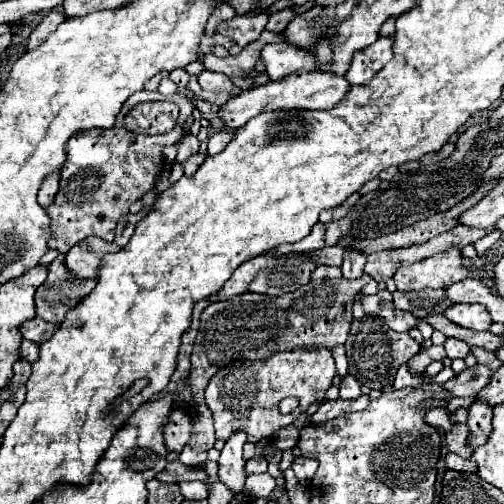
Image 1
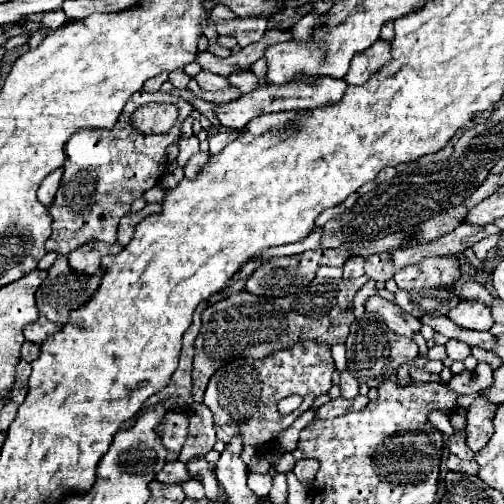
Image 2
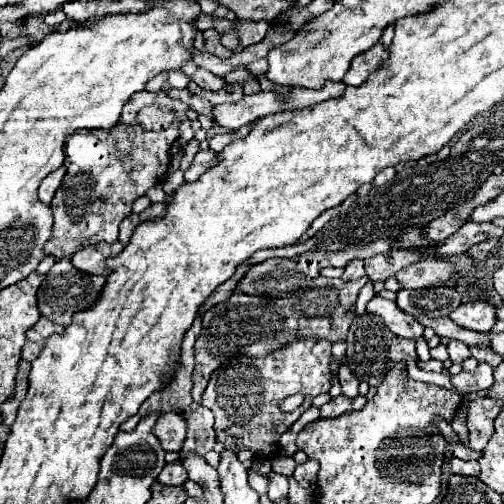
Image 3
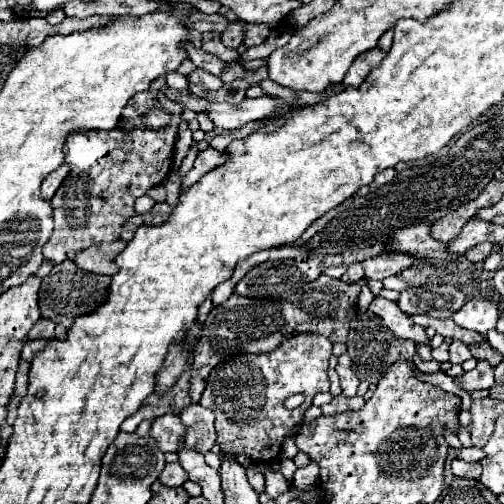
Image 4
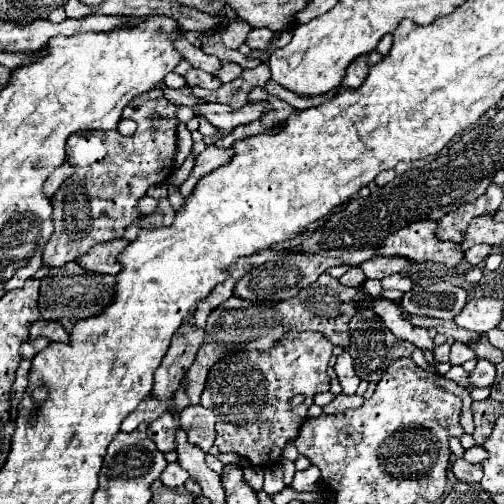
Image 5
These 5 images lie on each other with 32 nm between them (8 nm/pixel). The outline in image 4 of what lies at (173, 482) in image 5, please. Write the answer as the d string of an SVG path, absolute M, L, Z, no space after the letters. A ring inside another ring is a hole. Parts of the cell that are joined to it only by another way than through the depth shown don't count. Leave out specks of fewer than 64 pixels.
M174 462L174 464L166 464L166 468L160 474L160 482L166 486L182 486L188 480L188 474L184 472L184 468Z

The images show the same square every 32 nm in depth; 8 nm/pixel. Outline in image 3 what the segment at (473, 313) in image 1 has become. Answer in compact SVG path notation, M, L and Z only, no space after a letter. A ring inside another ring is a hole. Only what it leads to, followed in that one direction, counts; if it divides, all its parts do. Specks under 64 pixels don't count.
M468 300L456 308L450 318L468 330L490 332L496 324L496 306L488 300Z

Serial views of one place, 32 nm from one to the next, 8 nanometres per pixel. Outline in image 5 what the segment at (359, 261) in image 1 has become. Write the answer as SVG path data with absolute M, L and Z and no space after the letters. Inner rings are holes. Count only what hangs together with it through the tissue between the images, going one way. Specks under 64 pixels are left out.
M352 266L352 268L340 278L340 284L344 284L344 286L362 286L364 280L366 280L364 272L362 272L358 266Z

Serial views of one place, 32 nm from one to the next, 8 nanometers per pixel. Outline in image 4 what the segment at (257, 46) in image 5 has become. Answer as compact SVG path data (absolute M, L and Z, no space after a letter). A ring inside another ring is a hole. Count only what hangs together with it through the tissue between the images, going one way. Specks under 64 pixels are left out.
M248 24L246 34L244 34L244 44L250 46L260 46L266 38L270 36L270 28L266 24Z

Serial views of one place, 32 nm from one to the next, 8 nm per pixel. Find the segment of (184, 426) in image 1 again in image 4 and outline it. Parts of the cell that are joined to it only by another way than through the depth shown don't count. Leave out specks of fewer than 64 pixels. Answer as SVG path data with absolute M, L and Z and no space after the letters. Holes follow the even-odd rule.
M164 414L152 422L150 436L162 448L162 452L176 452L180 438L184 436L184 426L178 414Z

